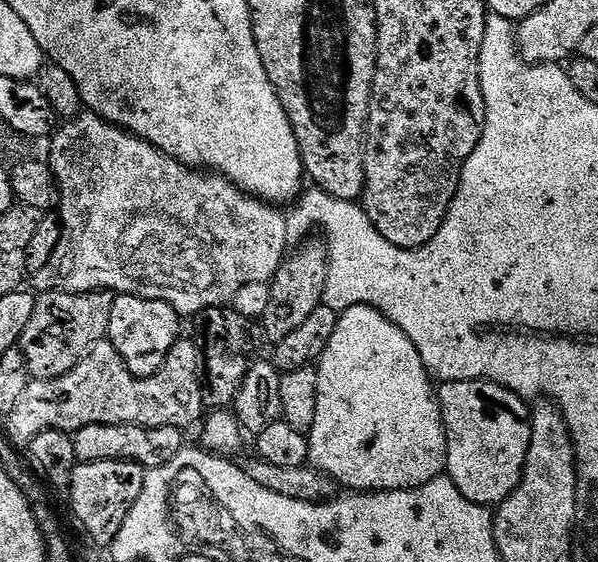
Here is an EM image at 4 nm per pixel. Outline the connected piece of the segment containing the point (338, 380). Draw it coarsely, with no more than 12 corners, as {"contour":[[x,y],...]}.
{"contour":[[338,314],[317,362],[310,460],[351,491],[444,476],[417,347]]}

